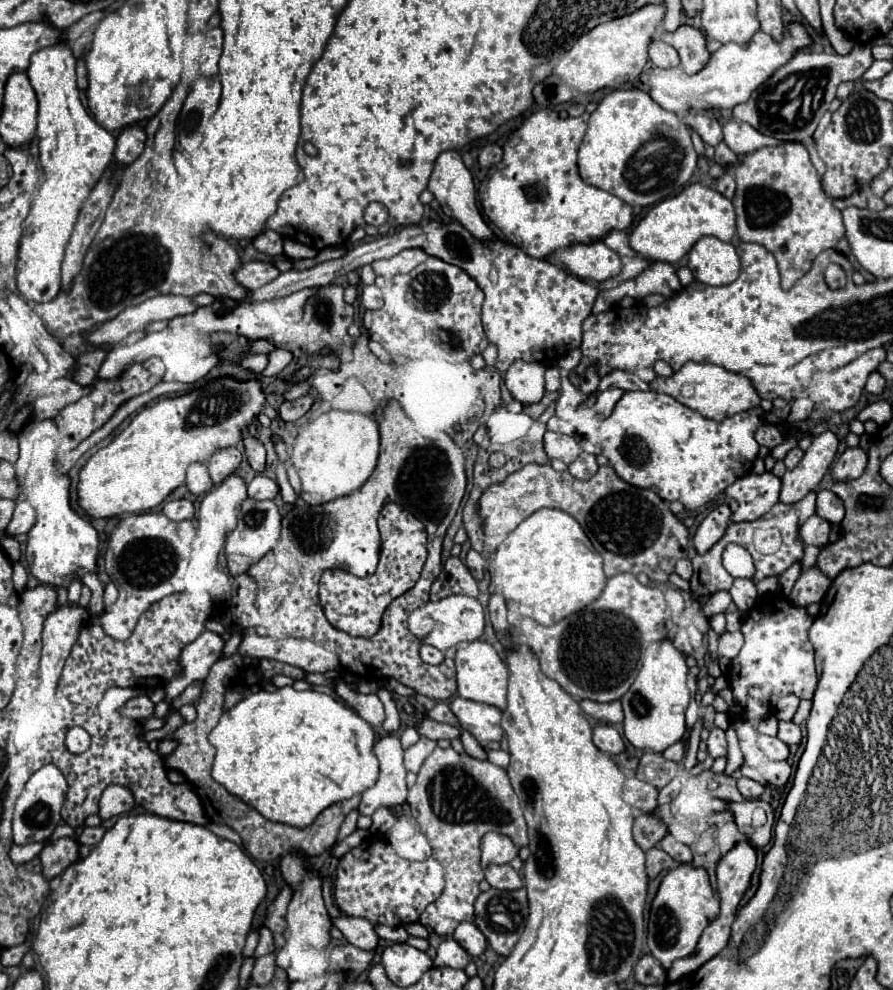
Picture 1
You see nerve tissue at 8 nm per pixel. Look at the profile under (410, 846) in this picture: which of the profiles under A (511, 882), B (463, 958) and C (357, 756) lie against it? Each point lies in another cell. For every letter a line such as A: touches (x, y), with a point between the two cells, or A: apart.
A: apart
B: apart
C: apart

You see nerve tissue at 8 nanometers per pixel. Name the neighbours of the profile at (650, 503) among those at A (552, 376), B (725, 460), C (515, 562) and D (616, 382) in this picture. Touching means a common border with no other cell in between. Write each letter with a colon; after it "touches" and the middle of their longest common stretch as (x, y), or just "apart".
A: apart
B: touches (637, 486)
C: touches (578, 524)
D: apart

